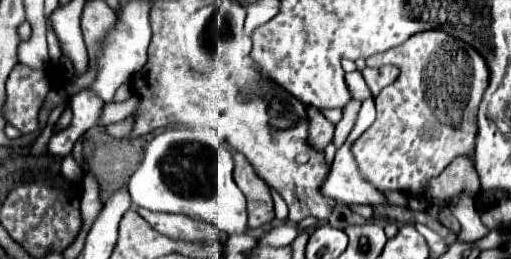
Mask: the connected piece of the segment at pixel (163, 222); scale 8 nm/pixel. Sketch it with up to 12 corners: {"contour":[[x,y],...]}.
{"contour":[[136,209],[158,233],[186,241],[226,242],[204,221]]}

